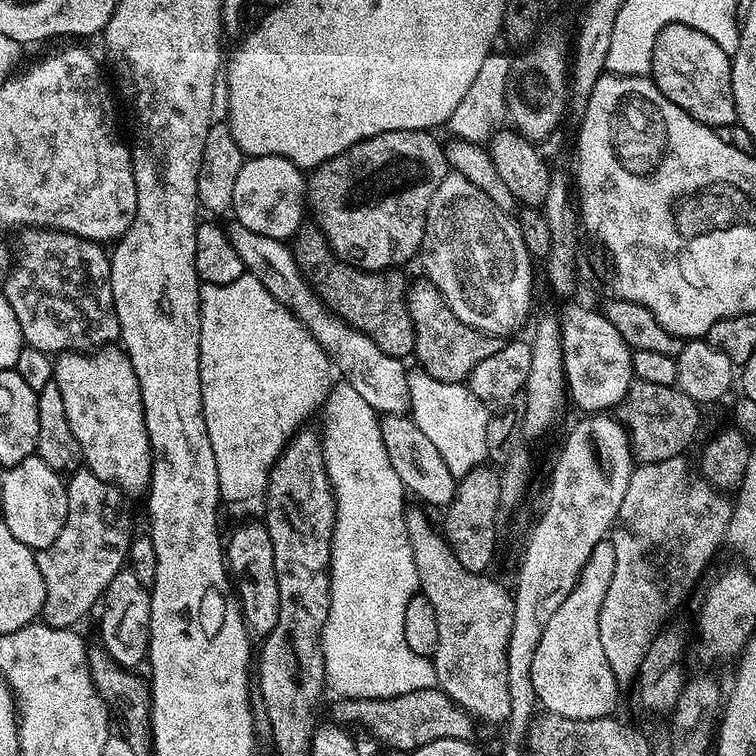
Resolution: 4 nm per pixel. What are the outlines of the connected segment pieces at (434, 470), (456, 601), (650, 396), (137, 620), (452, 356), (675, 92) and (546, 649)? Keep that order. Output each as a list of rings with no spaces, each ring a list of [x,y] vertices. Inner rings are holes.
[[[383,415],[380,430],[382,446],[386,446],[386,458],[390,458],[390,466],[394,466],[394,474],[398,474],[405,489],[411,495],[413,492],[418,499],[425,500],[432,508],[447,509],[458,494],[458,480],[448,472],[433,443],[407,415]]]
[[[409,511],[407,515],[405,515],[404,522],[406,524],[406,530],[408,531],[410,550],[414,556],[414,566],[418,570],[418,578],[420,579],[419,591],[430,602],[430,606],[434,606],[434,618],[438,618],[438,646],[430,658],[436,671],[436,687],[439,688],[440,691],[445,692],[449,699],[453,700],[457,706],[463,708],[469,716],[475,718],[477,721],[485,720],[488,724],[503,725],[511,712],[510,694],[507,693],[507,646],[511,634],[513,593],[509,591],[508,588],[507,590],[504,589],[498,581],[491,580],[491,575],[467,572],[458,562],[458,558],[448,544],[447,539],[445,539],[439,531],[436,531],[436,533],[432,530],[431,524],[422,513]]]
[[[636,380],[618,405],[618,420],[628,433],[633,461],[649,464],[683,455],[700,424],[699,411],[701,409],[696,401],[690,399],[681,388],[654,386],[654,382]]]
[[[123,568],[114,576],[100,603],[99,643],[121,668],[134,670],[147,659],[150,624],[149,589],[141,585],[131,569]]]
[[[420,278],[417,284],[413,283],[409,287],[408,309],[414,322],[415,363],[424,369],[426,374],[442,382],[459,384],[467,381],[478,362],[486,362],[490,354],[498,354],[498,350],[505,346],[503,339],[493,338],[487,332],[480,332],[477,328],[462,323],[452,313],[450,306],[446,306],[446,298],[442,298],[439,290],[429,284],[427,279]]]
[[[671,24],[663,28],[654,42],[650,79],[667,100],[674,102],[674,106],[686,110],[690,118],[702,122],[707,128],[724,130],[727,124],[737,123],[732,93],[732,62],[729,53],[724,52],[712,38],[706,38],[706,34],[681,24]]]
[[[603,538],[586,560],[576,584],[557,608],[542,632],[534,655],[530,678],[537,703],[549,715],[593,720],[611,715],[618,702],[619,684],[603,653],[598,631],[598,614],[605,601],[610,579],[614,576],[615,551],[611,539]]]

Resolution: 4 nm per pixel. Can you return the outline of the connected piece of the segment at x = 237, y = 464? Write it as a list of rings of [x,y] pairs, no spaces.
[[[250,275],[234,278],[234,282],[225,284],[205,284],[200,286],[200,385],[202,386],[202,410],[206,418],[206,434],[210,434],[210,446],[214,446],[214,462],[218,462],[218,486],[221,501],[252,500],[255,496],[263,497],[268,486],[268,472],[280,456],[280,451],[288,445],[289,440],[309,423],[312,415],[321,411],[328,389],[334,383],[334,365],[328,355],[318,346],[318,342],[300,324],[295,314],[283,308],[258,282],[258,278]]]

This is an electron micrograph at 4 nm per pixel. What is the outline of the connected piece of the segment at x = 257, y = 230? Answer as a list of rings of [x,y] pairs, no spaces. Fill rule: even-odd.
[[[253,156],[245,159],[234,181],[230,212],[236,215],[233,216],[235,223],[246,226],[246,230],[254,230],[254,234],[291,241],[306,220],[305,173],[294,162],[281,156]]]

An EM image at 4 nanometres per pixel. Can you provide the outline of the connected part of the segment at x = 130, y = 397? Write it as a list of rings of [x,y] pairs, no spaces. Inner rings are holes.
[[[108,346],[91,354],[66,352],[55,357],[52,379],[58,386],[58,394],[62,394],[62,403],[66,406],[66,422],[70,422],[74,438],[78,438],[80,454],[87,471],[98,474],[102,482],[110,482],[129,498],[135,498],[139,492],[140,495],[147,493],[152,477],[152,451],[146,434],[138,378],[127,355],[116,346]]]

